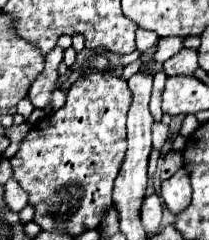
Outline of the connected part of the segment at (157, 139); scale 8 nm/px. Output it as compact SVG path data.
M155 123L153 125L153 149L155 151L161 151L161 147L163 147L163 143L167 141L167 125L163 125L163 123Z

